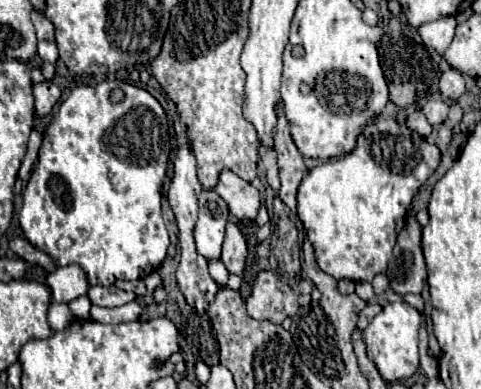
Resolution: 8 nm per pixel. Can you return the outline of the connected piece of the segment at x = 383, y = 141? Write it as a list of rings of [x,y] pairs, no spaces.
[[[378,115],[372,119],[358,137],[358,145],[352,153],[342,159],[332,159],[316,165],[304,177],[298,189],[298,215],[304,223],[308,239],[314,245],[316,261],[320,269],[334,279],[372,281],[378,273],[386,273],[396,237],[404,227],[406,213],[410,209],[412,197],[428,181],[440,163],[440,151],[434,143],[428,143],[418,133],[410,131],[404,123]]]

